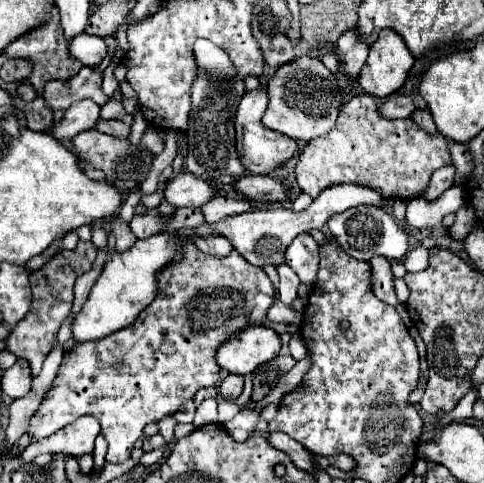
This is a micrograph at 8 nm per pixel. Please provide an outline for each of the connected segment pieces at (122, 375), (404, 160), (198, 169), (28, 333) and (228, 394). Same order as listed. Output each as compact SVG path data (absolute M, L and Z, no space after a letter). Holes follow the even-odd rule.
M194 244L184 246L184 258L170 264L158 274L158 294L154 302L138 316L134 326L118 330L100 340L88 340L76 344L66 352L58 376L54 378L40 408L30 418L26 434L30 442L42 440L80 416L94 416L100 422L102 436L108 440L106 460L120 464L130 458L132 444L142 436L148 422L158 422L164 416L172 416L180 406L194 398L200 388L220 384L220 366L216 364L216 350L234 332L246 326L264 326L268 322L268 308L274 304L276 292L262 268L248 264L238 252L226 258L206 256Z
M368 94L354 96L348 104L342 106L340 116L334 124L334 128L314 138L304 152L300 152L300 160L296 164L296 182L302 192L316 198L324 188L344 182L356 182L356 184L370 184L372 188L378 188L386 196L394 198L414 198L422 196L426 190L430 176L434 170L452 164L448 140L442 134L428 134L424 132L414 120L388 120L378 112L376 98ZM370 118L380 118L380 126L374 126L370 130ZM354 128L356 140L354 140ZM390 162L390 166L386 164ZM386 168L398 168L398 170L386 170Z
M200 38L194 44L196 58L196 78L192 84L192 110L188 122L188 156L186 166L188 172L202 178L218 178L222 174L230 176L246 176L248 170L242 166L236 152L236 132L234 132L234 116L236 108L244 96L244 80L238 76L234 64L230 62L224 48L214 42Z
M80 240L74 250L62 250L62 252L58 252L40 270L36 270L36 272L30 274L32 306L30 306L28 314L24 316L22 324L18 324L18 328L14 328L14 332L10 332L10 336L6 338L6 342L8 342L8 350L14 352L16 358L24 358L24 360L30 362L32 376L38 376L44 358L54 348L56 332L58 332L62 320L66 320L66 316L70 314L72 296L74 296L72 288L74 288L76 278L92 268L96 254L98 254L98 248L92 242L82 242Z
M228 374L222 384L220 384L220 394L224 400L236 400L240 394L242 394L242 388L244 388L244 378L242 376L236 376L236 374Z

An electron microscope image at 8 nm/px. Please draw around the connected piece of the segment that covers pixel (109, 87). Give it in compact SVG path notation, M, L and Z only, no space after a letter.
M112 60L110 62L110 66L104 70L104 82L102 82L102 88L104 88L104 92L108 94L108 96L112 96L116 90L118 90L118 80L114 78L114 68L118 66L118 60Z

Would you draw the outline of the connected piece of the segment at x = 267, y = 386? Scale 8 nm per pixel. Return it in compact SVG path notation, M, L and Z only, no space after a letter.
M276 356L270 362L262 364L254 372L254 392L252 392L252 402L262 400L276 384L278 380L294 368L296 360L292 356Z

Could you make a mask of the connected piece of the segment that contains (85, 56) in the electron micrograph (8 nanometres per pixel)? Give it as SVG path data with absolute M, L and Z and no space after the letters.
M78 34L70 40L68 52L70 52L70 58L82 62L84 66L98 66L104 60L108 48L106 48L104 38L96 38L90 34Z

